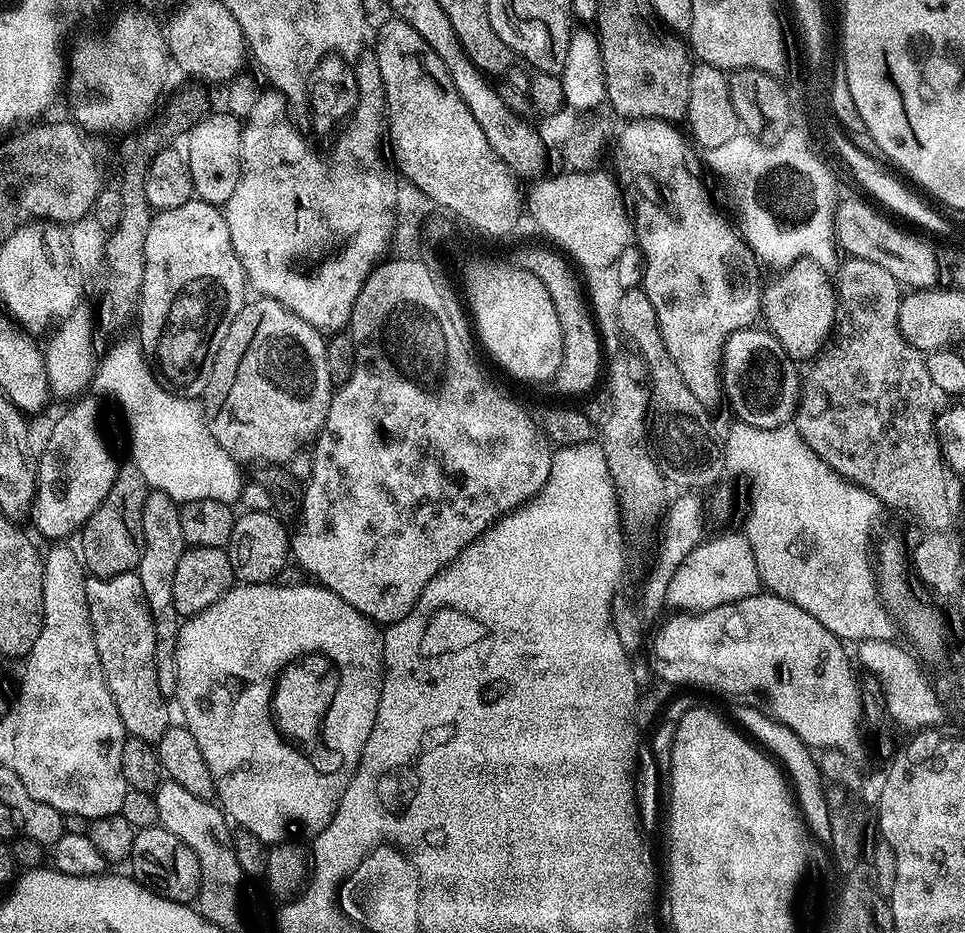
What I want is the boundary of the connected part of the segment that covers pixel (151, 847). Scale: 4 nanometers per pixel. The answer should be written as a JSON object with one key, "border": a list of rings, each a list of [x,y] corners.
{"border":[[[161,828],[139,829],[134,838],[134,846],[130,857],[131,875],[144,884],[152,892],[162,898],[173,900],[179,904],[191,905],[200,893],[200,867],[198,858],[182,838],[170,834],[170,830]]]}

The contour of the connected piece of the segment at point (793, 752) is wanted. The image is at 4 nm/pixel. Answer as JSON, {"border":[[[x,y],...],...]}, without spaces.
{"border":[[[742,704],[735,708],[732,718],[745,733],[748,733],[783,766],[787,777],[791,780],[797,807],[811,837],[813,834],[818,841],[824,843],[824,846],[831,845],[829,797],[815,753],[789,727],[772,717],[767,711],[764,712],[754,706]]]}

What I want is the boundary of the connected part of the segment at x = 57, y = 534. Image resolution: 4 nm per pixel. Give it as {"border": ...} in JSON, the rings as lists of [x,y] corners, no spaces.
{"border":[[[80,398],[69,412],[64,412],[56,420],[48,441],[44,444],[44,453],[39,453],[36,461],[36,493],[32,500],[30,517],[32,524],[45,536],[48,542],[64,542],[68,535],[79,533],[84,523],[102,506],[102,498],[110,494],[110,486],[114,486],[118,460],[112,457],[104,436],[100,433],[100,420],[96,417],[96,408],[90,401]]]}

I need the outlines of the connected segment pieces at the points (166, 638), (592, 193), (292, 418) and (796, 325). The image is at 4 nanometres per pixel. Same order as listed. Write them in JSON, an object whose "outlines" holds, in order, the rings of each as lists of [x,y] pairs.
{"outlines":[[[[155,490],[149,491],[146,506],[142,506],[144,549],[138,575],[154,622],[158,690],[162,690],[165,698],[175,697],[178,690],[176,643],[180,637],[182,617],[178,614],[178,610],[174,610],[174,570],[178,566],[178,558],[182,558],[186,547],[182,534],[180,510],[181,505],[177,501],[170,499],[164,492]]],[[[564,170],[561,176],[545,175],[526,192],[527,215],[528,212],[532,215],[533,222],[553,240],[551,243],[557,249],[567,253],[584,270],[616,263],[622,250],[634,240],[626,197],[615,175],[607,176],[602,171]]],[[[260,296],[255,299],[249,299],[245,303],[238,318],[234,318],[234,322],[230,322],[230,330],[226,330],[226,338],[222,338],[222,346],[218,348],[218,354],[214,358],[214,366],[210,370],[210,382],[202,397],[204,424],[210,430],[214,442],[218,442],[218,446],[222,446],[222,450],[230,453],[237,462],[252,460],[251,462],[284,466],[299,448],[311,445],[320,435],[320,428],[326,422],[326,414],[330,410],[334,385],[330,378],[330,370],[326,367],[326,340],[321,329],[310,326],[310,322],[298,318],[298,314],[294,314],[286,306],[282,306],[282,302],[272,300],[269,296]]],[[[796,260],[781,272],[784,273],[773,284],[763,285],[760,293],[762,320],[792,361],[808,362],[820,355],[833,335],[836,289],[826,269],[813,260]]]]}

